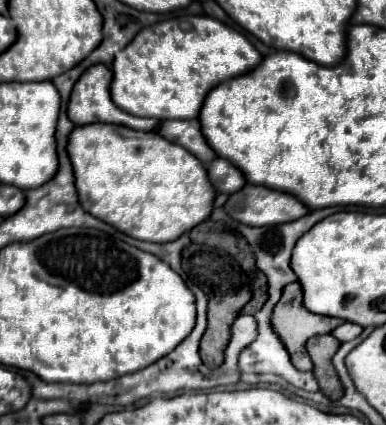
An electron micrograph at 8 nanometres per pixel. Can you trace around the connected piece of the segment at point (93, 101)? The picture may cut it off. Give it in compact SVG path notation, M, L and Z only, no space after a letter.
M95 64L95 66L87 68L87 72L81 74L81 78L75 82L73 92L69 96L69 102L67 102L67 116L69 116L69 120L73 124L77 124L77 126L81 126L81 124L93 124L93 122L109 122L109 124L123 124L123 126L129 126L133 130L145 130L145 132L157 130L159 120L131 116L131 114L127 114L125 110L121 110L119 106L113 104L111 94L109 94L111 78L113 78L113 72L105 64Z

